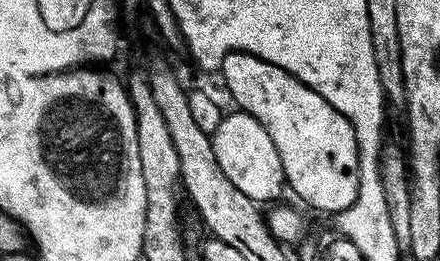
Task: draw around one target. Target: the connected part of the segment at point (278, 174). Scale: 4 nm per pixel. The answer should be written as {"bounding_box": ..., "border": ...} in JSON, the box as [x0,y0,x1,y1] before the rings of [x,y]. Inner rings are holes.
{"bounding_box":[210,111,285,203],"border":[[[242,111],[228,112],[217,131],[210,134],[213,155],[217,155],[217,163],[221,171],[225,171],[229,183],[237,187],[244,195],[249,195],[256,203],[274,202],[274,197],[285,193],[285,178],[281,167],[281,155],[277,155],[277,147],[273,147],[273,139],[269,139],[269,131],[261,127],[257,119]]]}

